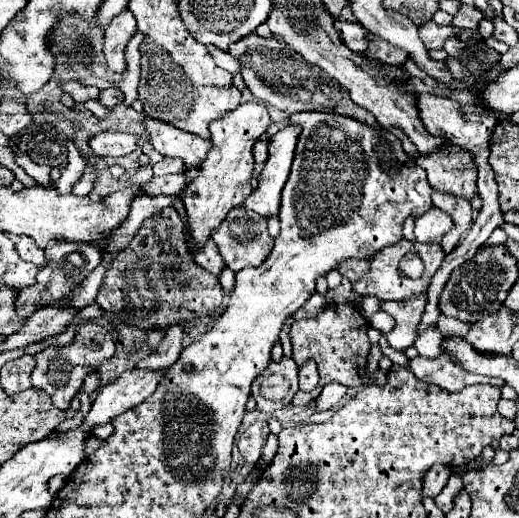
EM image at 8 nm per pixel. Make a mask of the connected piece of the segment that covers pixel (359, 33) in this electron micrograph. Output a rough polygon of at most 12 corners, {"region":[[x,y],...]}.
{"region":[[335,21],[349,49],[369,49],[369,31],[357,21]]}

